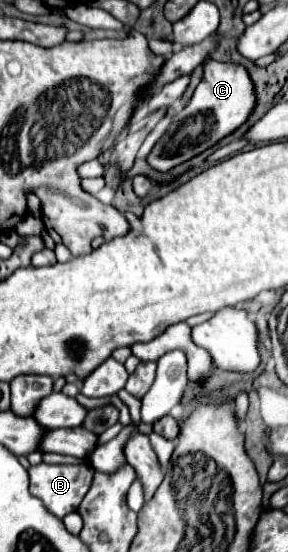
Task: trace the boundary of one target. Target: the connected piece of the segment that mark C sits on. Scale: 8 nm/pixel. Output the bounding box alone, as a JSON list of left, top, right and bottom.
[148,57,256,171]

